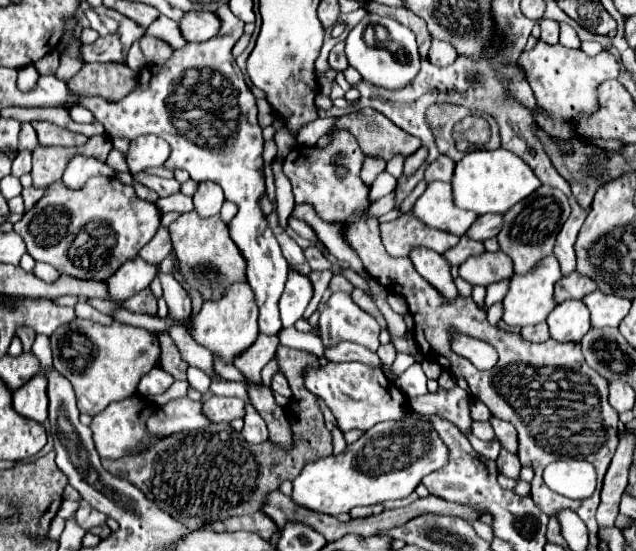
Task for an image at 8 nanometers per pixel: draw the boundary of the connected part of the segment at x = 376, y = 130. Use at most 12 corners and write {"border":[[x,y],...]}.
{"border":[[371,107],[339,117],[365,155],[407,157],[419,139]]}

